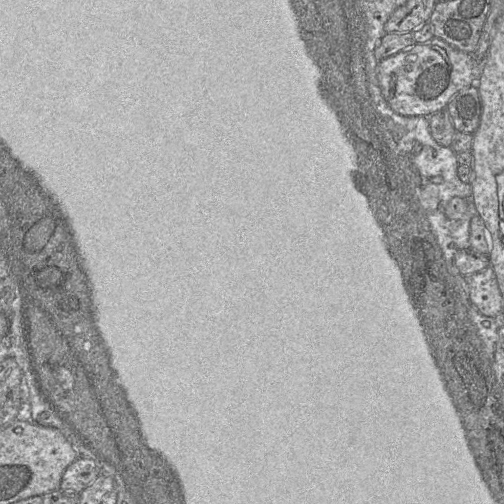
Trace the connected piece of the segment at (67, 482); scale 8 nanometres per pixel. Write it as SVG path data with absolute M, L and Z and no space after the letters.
M78 457L64 471L59 490L79 494L100 475L100 469L93 460Z

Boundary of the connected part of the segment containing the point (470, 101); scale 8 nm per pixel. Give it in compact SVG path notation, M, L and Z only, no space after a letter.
M470 86L458 91L449 100L445 109L456 131L474 134L479 127L482 111L478 88Z

